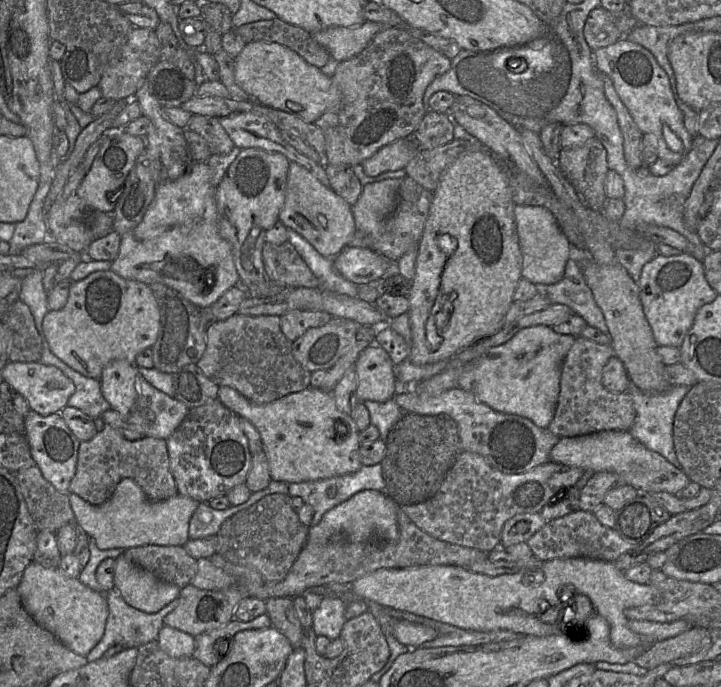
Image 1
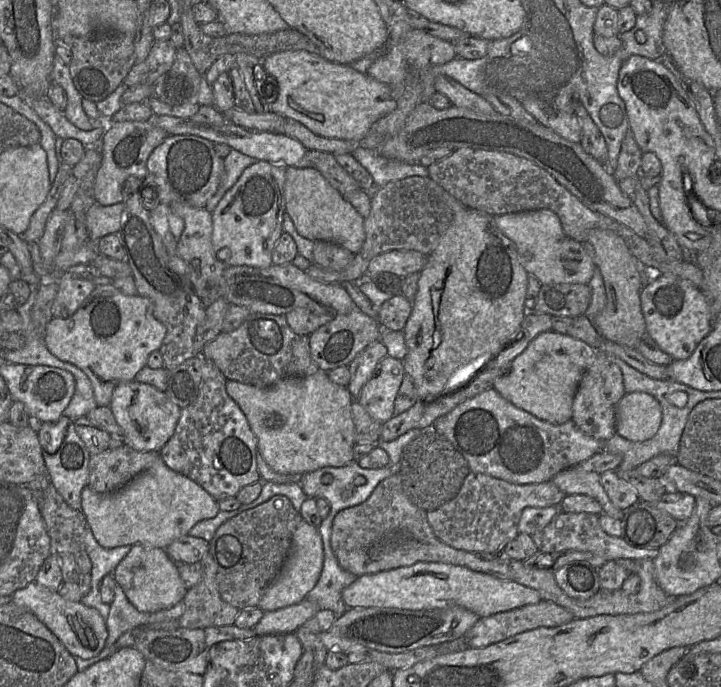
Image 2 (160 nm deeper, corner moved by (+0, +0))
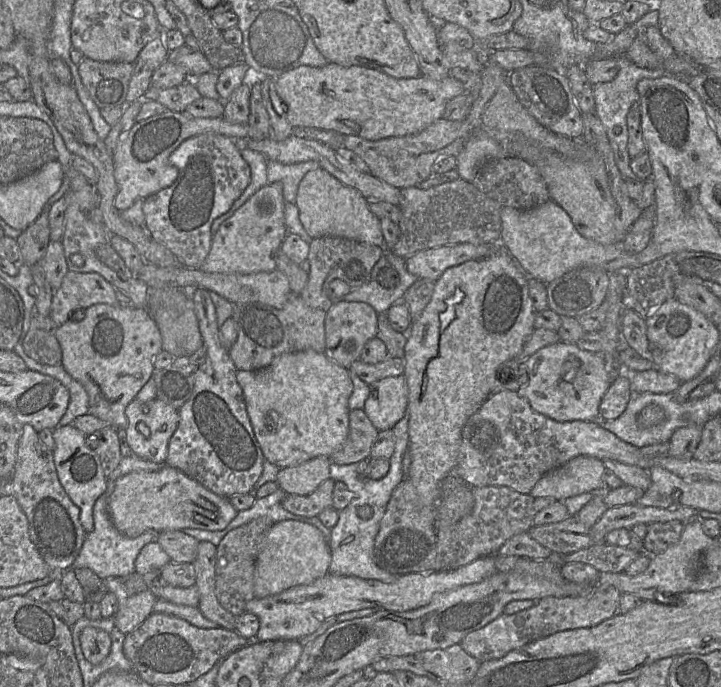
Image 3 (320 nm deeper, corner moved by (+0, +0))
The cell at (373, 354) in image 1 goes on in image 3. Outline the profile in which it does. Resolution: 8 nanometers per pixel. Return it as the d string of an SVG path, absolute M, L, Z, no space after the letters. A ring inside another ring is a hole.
M404 374L370 385L364 411L378 431L393 429L406 413L408 394Z

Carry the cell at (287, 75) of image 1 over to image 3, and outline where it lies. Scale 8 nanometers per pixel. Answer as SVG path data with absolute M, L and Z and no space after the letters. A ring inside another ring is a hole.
M331 62L323 67L299 66L275 81L292 127L332 130L370 141L421 132L443 117L448 101L466 92L466 85L452 76L440 81L422 75L395 78L365 66L344 67Z

